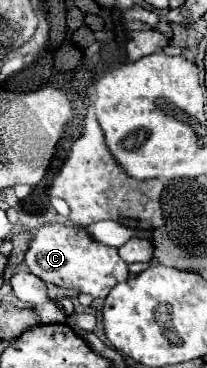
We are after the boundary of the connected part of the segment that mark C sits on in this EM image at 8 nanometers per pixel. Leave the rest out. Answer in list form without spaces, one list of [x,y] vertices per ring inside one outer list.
[[[46,223],[34,229],[32,235],[34,239],[26,251],[24,263],[34,275],[48,283],[104,299],[116,283],[128,279],[128,265],[118,257],[118,251],[114,247],[106,247],[98,241],[92,241],[86,229],[82,227]]]

